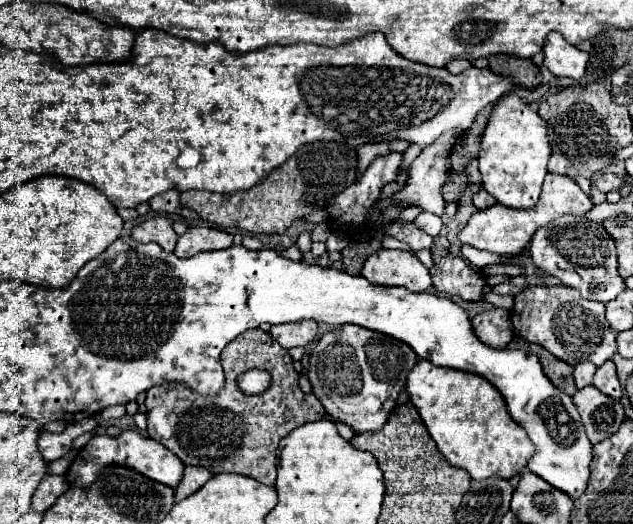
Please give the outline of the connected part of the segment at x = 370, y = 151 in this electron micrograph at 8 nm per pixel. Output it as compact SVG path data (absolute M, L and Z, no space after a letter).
M366 143L358 149L358 175L362 175L362 171L366 171L366 167L372 163L372 159L376 159L378 155L388 155L394 151L406 151L406 147L410 147L410 143Z

